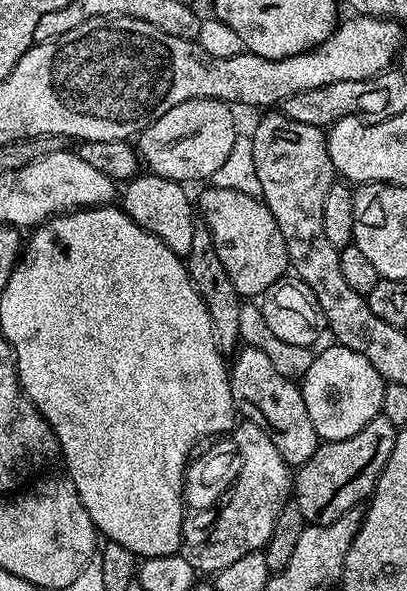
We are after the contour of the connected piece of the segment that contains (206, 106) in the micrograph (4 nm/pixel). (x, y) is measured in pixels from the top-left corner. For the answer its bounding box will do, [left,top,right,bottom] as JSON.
[135,98,239,182]

